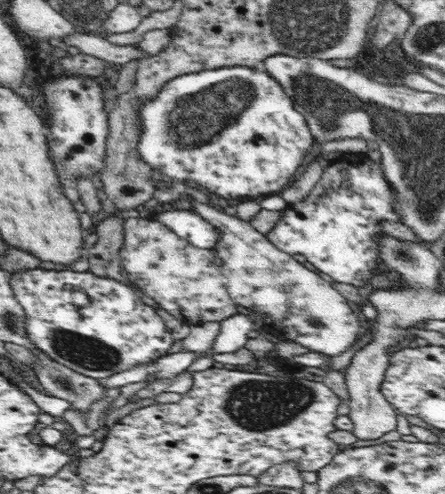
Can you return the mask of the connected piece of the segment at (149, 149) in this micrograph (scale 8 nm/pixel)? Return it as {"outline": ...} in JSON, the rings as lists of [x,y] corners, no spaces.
{"outline":[[[220,67],[200,72],[187,72],[176,78],[170,79],[163,85],[163,89],[157,93],[157,97],[149,99],[149,101],[143,101],[140,106],[140,121],[141,133],[139,133],[139,145],[137,150],[141,154],[141,158],[153,166],[157,173],[161,173],[161,176],[169,181],[174,180],[194,180],[207,187],[211,193],[216,193],[219,197],[225,197],[225,199],[243,199],[243,200],[259,200],[263,196],[271,195],[273,193],[280,194],[281,189],[285,185],[289,185],[289,179],[297,173],[297,169],[303,165],[303,159],[307,155],[307,151],[311,149],[311,145],[315,143],[311,130],[307,126],[307,121],[303,115],[300,115],[299,111],[296,111],[296,107],[293,106],[293,100],[287,95],[287,92],[283,90],[283,86],[269,76],[269,73],[265,72],[262,68],[250,68],[243,67]]]}

